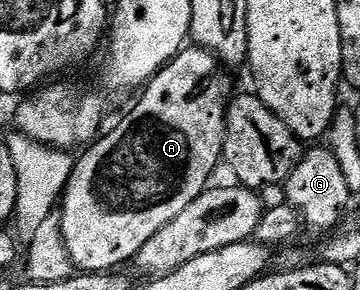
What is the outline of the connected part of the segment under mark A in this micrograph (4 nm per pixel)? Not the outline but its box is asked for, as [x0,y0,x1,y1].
[58,45,232,273]

